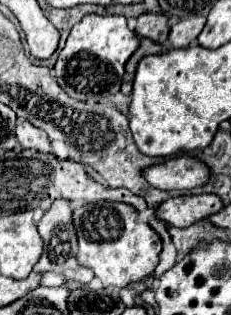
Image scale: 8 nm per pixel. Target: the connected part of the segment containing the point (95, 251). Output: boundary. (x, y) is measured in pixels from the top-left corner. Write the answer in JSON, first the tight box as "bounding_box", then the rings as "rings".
{"bounding_box":[74,201,162,287],"rings":[[[100,201],[74,209],[74,227],[78,235],[78,263],[90,267],[104,287],[126,287],[152,275],[160,263],[162,241],[154,229],[140,223],[138,211],[126,203]]]}

